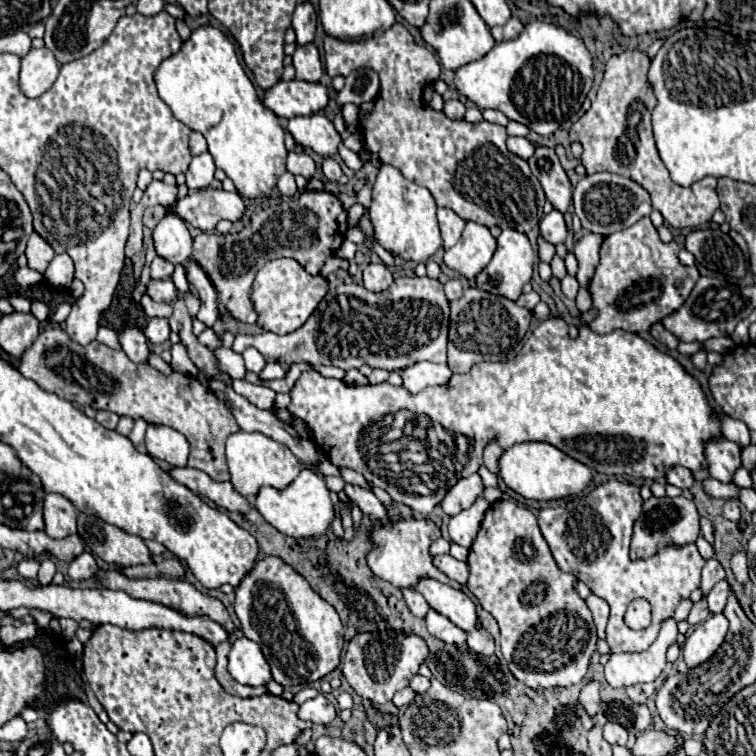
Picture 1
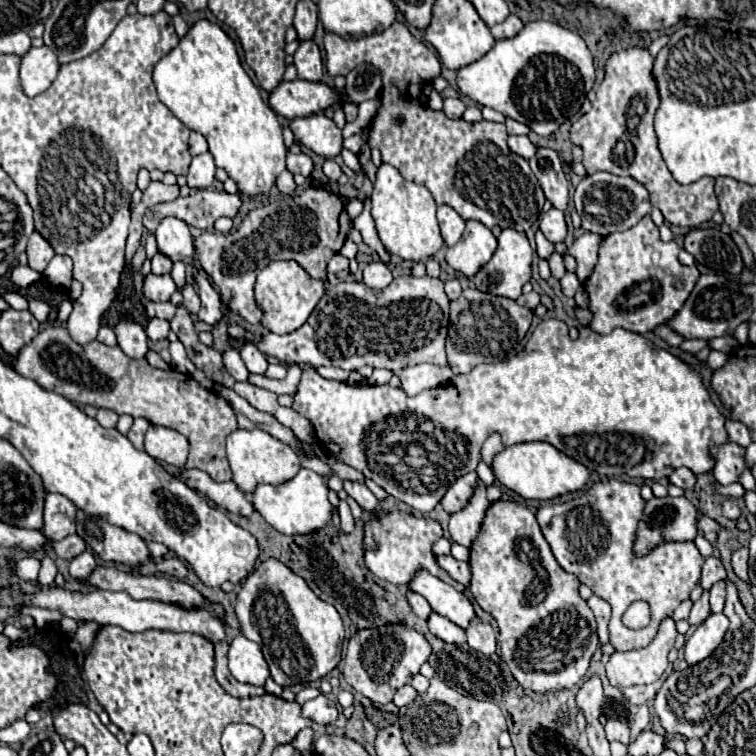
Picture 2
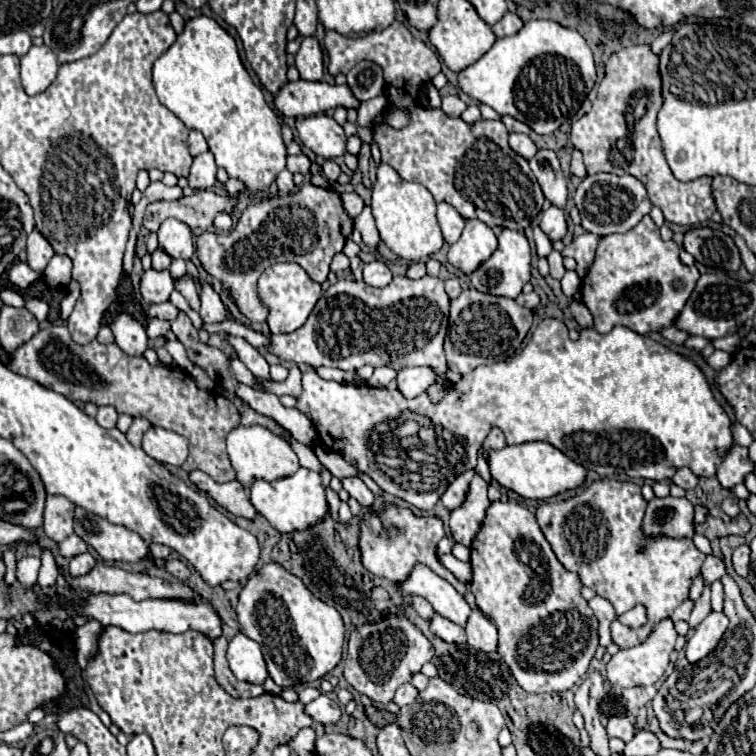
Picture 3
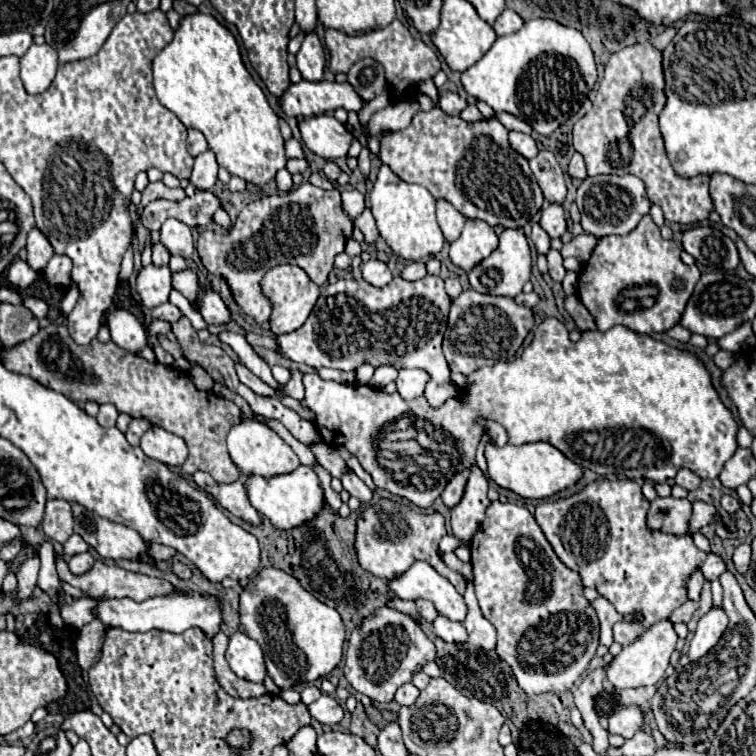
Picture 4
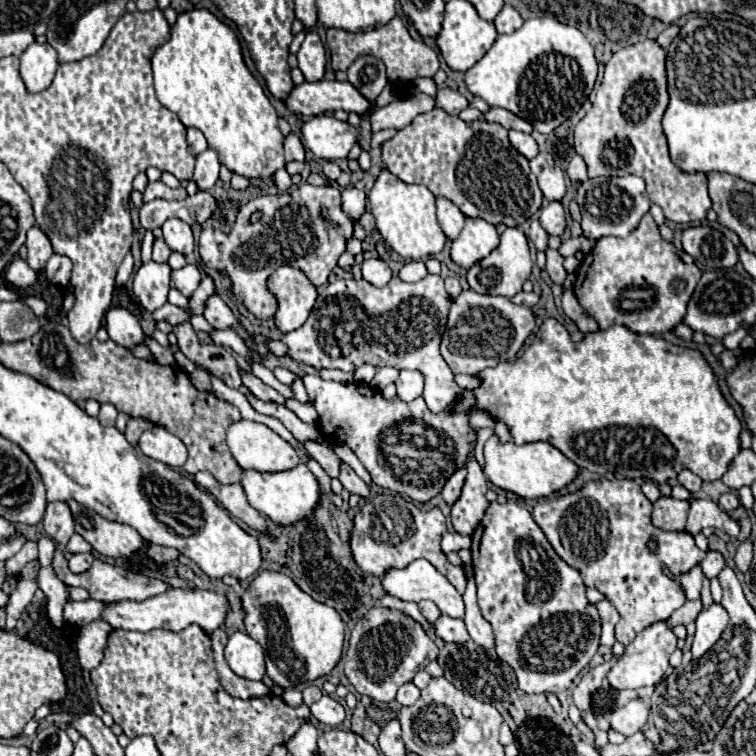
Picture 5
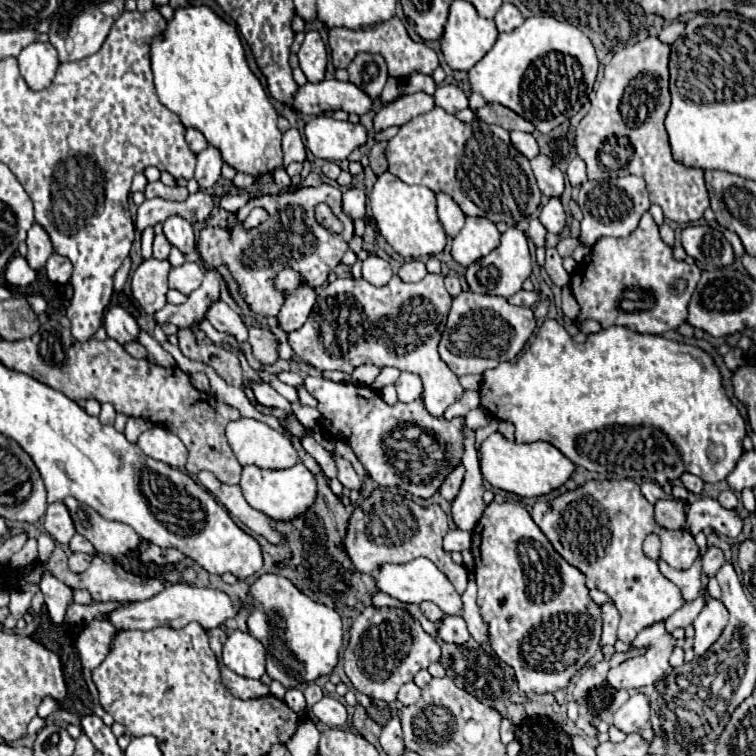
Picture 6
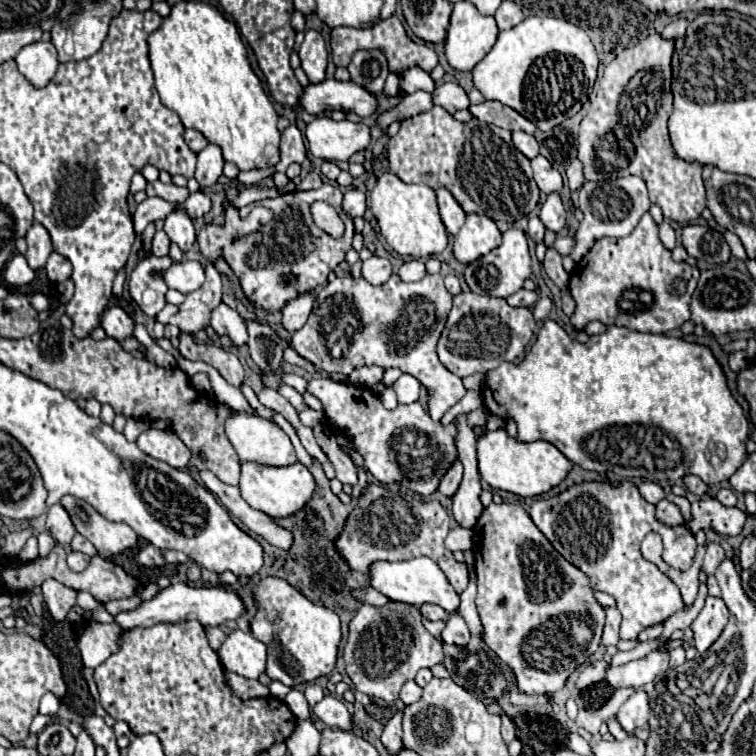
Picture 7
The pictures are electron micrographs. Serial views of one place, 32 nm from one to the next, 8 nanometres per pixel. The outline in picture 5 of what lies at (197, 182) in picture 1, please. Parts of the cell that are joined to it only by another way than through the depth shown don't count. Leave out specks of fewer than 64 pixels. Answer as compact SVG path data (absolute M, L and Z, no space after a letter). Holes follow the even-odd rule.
M208 148L200 156L196 156L196 168L194 168L194 180L200 190L208 190L216 184L220 174L220 158L218 152Z

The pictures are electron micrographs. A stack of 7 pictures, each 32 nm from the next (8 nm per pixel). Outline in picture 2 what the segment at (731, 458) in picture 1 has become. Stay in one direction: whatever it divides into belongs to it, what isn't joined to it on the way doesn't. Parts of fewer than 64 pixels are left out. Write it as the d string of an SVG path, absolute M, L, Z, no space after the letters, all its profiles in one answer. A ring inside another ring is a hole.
M730 442L730 444L724 444L724 446L716 446L710 450L712 456L716 458L716 466L714 466L714 472L712 476L722 484L722 486L728 486L728 484L734 484L738 482L740 474L744 470L750 470L748 464L746 464L746 448Z

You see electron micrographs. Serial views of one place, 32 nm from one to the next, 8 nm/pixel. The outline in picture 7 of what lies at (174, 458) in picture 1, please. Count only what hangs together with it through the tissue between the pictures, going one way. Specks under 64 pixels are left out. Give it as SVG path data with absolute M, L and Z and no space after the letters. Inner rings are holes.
M148 428L146 432L142 432L138 436L136 444L148 456L168 462L170 466L174 466L178 470L186 470L188 462L192 458L192 452L186 448L186 444L172 430Z

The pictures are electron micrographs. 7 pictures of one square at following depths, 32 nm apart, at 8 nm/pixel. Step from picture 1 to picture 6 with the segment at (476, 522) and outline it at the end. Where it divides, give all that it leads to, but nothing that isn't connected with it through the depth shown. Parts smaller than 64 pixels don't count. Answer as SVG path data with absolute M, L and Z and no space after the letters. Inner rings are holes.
M464 426L462 432L462 464L466 468L464 482L460 486L460 492L456 500L452 502L452 518L458 528L462 530L472 530L476 522L480 520L486 504L482 500L484 486L482 486L482 474L478 466L478 454L476 454L476 440L474 440L474 430Z

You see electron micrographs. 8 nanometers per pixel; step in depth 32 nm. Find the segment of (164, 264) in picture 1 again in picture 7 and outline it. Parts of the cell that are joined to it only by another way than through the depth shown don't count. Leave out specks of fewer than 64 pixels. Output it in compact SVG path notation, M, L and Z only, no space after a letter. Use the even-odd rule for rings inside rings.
M156 230L154 240L152 240L152 254L154 256L166 256L168 248L170 248L170 240L168 240L166 232L164 230Z

